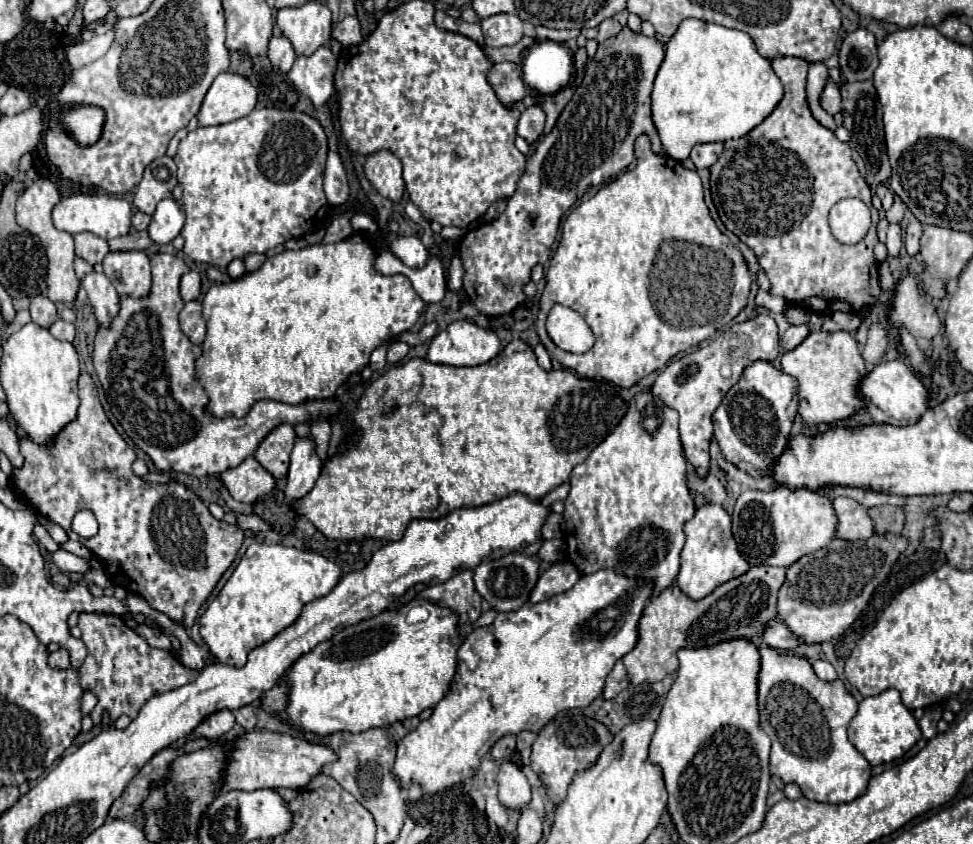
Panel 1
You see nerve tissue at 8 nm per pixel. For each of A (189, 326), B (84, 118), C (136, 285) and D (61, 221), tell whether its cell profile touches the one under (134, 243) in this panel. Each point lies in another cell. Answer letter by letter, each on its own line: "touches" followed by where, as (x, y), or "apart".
A: apart
B: apart
C: touches (128, 250)
D: touches (120, 235)

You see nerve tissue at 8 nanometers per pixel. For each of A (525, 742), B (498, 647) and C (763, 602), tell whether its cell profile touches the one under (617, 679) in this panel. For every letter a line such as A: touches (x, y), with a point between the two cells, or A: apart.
A: apart
B: touches (608, 674)
C: touches (626, 671)

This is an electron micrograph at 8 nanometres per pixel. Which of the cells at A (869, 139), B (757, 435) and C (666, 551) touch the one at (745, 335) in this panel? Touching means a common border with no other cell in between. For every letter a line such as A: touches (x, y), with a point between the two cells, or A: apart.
A: apart
B: touches (730, 388)
C: touches (677, 421)

